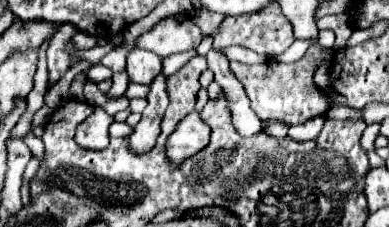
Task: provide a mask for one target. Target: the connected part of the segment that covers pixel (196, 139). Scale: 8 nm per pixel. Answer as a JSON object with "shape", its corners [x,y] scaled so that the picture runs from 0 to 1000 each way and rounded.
{"shape":[[[488,493],[452,555],[452,581],[432,599],[427,705],[442,722],[468,722],[478,696],[530,652],[535,626],[540,626],[540,564],[514,529],[509,493]]]}

